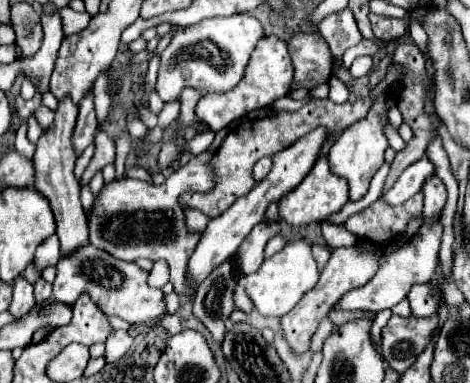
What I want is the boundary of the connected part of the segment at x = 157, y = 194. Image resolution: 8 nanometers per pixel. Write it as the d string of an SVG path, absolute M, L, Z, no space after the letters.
M205 151L194 156L169 176L163 185L149 185L129 177L105 185L93 203L93 215L89 219L89 243L123 261L135 261L139 257L147 257L151 261L165 259L169 263L170 282L175 285L175 293L181 297L193 297L195 285L187 283L187 263L191 251L195 251L201 239L201 233L189 231L185 215L179 207L179 195L192 188L199 192L211 190L212 177L214 185L215 176L208 163L213 155L213 152Z

